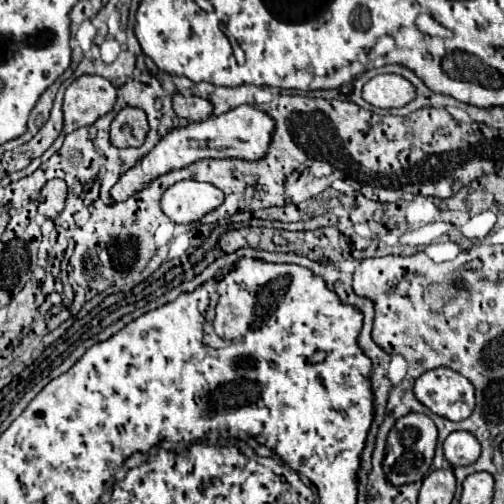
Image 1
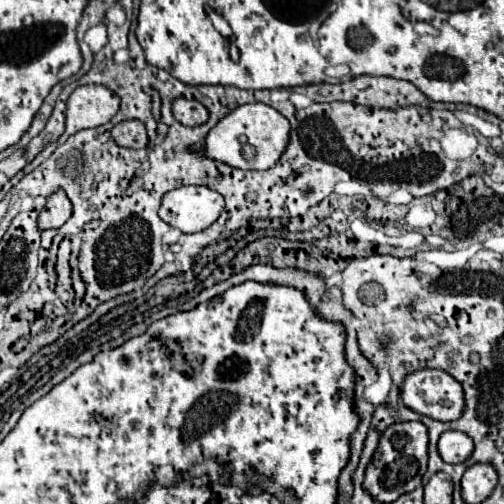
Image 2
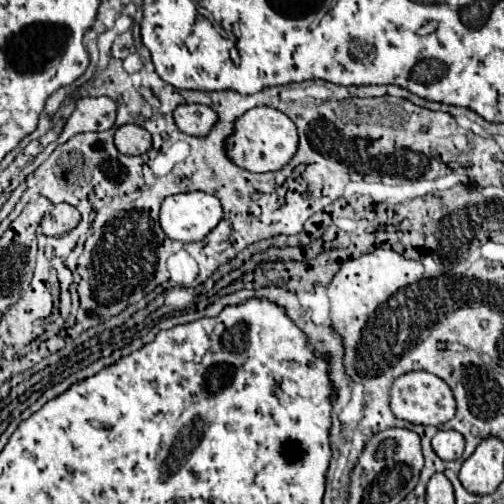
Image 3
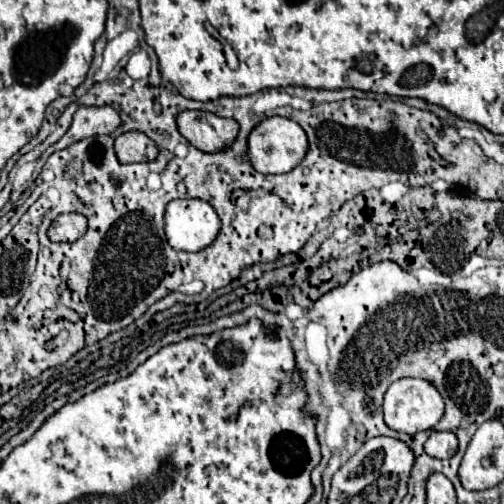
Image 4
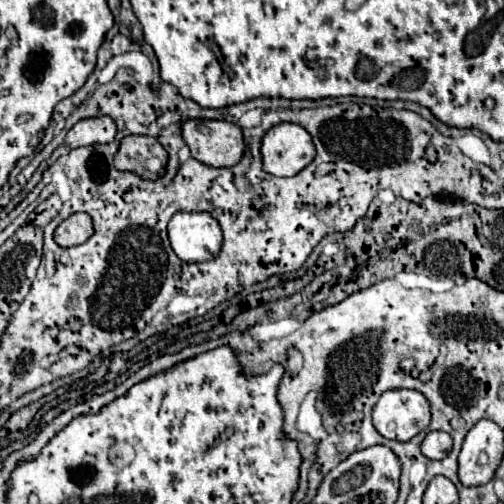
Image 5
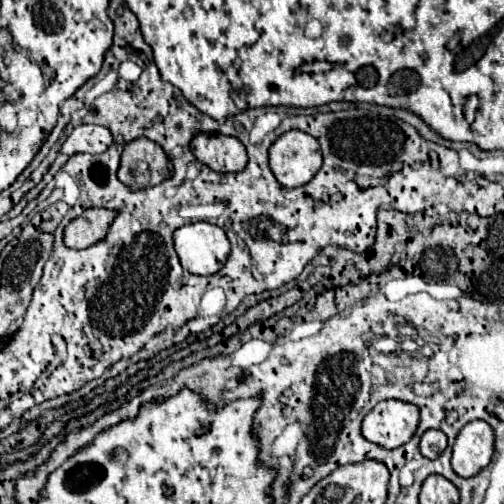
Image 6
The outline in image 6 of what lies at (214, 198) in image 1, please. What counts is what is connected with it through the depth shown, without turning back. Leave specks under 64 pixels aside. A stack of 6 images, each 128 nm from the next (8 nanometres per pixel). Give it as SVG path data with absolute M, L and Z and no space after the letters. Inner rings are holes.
M208 222L178 228L174 232L174 246L182 268L198 276L212 276L220 272L230 254L230 240L226 238L226 232Z

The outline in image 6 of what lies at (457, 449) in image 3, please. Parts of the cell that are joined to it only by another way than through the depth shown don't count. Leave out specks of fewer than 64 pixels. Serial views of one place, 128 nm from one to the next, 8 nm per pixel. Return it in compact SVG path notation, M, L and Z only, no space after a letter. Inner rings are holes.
M426 430L422 434L422 438L420 438L420 452L426 458L434 460L436 456L440 456L444 452L444 448L446 448L444 432L440 432L440 430Z

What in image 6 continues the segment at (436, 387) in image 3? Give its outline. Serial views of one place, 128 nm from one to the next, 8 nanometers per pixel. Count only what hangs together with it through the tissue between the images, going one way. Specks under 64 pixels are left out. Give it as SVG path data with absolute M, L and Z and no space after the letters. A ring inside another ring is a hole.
M384 400L364 416L362 436L372 444L394 450L414 436L418 420L420 412L414 404Z

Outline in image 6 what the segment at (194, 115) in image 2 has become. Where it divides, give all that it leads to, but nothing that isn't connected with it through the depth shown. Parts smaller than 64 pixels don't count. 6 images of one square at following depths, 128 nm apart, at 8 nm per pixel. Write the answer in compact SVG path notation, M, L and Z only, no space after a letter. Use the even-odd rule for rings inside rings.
M198 134L192 144L192 154L198 162L206 164L218 174L242 172L248 164L246 148L240 140L220 134Z

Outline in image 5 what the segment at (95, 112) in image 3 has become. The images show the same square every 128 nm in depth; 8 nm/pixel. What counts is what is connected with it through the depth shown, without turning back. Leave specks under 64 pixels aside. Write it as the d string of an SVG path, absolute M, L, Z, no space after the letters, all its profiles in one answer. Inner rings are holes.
M98 116L98 118L86 118L72 126L72 130L66 134L66 146L80 148L80 146L92 146L92 144L108 144L116 136L116 124L110 116Z

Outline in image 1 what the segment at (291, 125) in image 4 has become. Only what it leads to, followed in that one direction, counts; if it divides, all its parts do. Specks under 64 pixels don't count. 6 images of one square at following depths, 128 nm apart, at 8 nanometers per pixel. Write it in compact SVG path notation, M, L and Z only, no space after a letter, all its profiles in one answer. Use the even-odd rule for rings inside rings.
M242 104L238 108L232 108L224 114L220 114L220 116L210 116L204 122L188 124L186 128L174 128L172 132L168 132L168 136L164 136L154 146L154 150L148 156L144 156L144 160L140 160L140 164L136 168L128 170L118 180L118 184L112 188L112 198L114 200L126 200L128 196L132 196L140 188L144 188L152 178L166 174L170 170L176 170L176 168L190 166L190 164L204 160L204 158L260 160L266 156L274 128L276 128L274 118L268 116L266 112L258 110L252 104Z

